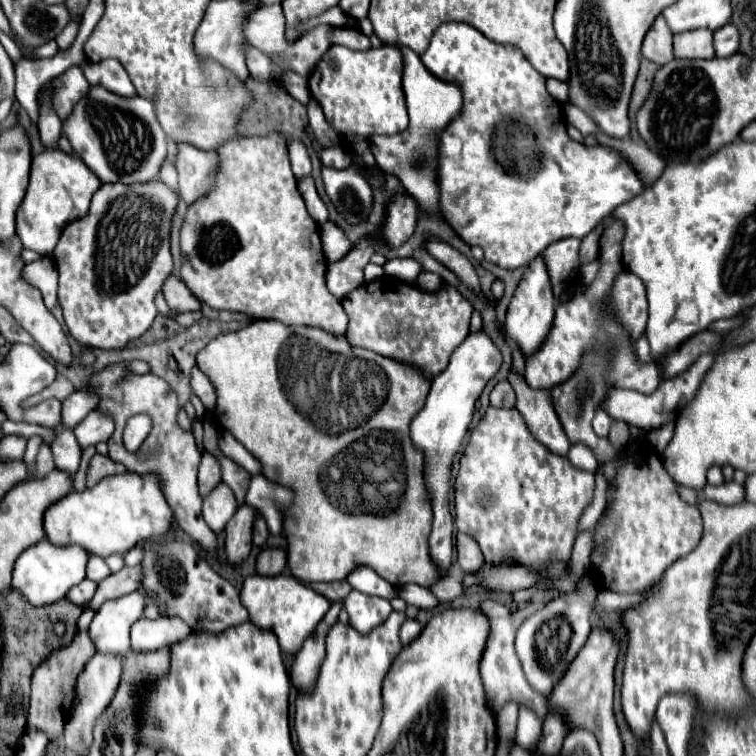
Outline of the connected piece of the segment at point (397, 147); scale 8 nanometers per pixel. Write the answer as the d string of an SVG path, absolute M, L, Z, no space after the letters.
M399 47L405 59L405 71L403 71L403 91L409 103L409 119L411 125L407 131L399 133L397 137L387 135L387 137L371 137L369 147L375 155L375 161L381 169L385 169L387 173L393 173L399 177L399 181L405 185L405 189L423 205L425 211L439 215L439 187L435 183L435 169L423 167L419 165L419 161L429 161L435 159L435 143L437 143L437 135L441 133L441 129L445 129L445 125L459 113L461 105L463 105L463 97L461 97L461 89L457 85L451 85L447 81L441 81L437 77L433 77L425 65L421 63L419 55L413 53L407 47Z

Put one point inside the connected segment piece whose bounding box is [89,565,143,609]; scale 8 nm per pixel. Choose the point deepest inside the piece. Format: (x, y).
(128, 579)

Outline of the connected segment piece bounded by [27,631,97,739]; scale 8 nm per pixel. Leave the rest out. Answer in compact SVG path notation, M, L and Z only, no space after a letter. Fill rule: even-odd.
M81 631L75 635L73 643L69 647L63 647L59 651L53 651L33 673L31 681L31 707L27 713L27 723L31 727L37 727L45 731L51 739L61 739L63 737L63 725L69 717L73 699L75 699L75 677L83 671L83 665L97 653L95 643L91 641L87 631ZM63 705L63 713L61 713Z

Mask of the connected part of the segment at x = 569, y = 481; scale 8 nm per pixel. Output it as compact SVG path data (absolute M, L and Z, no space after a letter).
M489 407L471 431L471 439L461 455L455 479L455 527L479 543L487 563L497 563L505 555L513 555L519 565L541 569L547 563L567 561L571 557L577 521L591 503L593 489L595 475L575 469L567 457L559 457L535 441L517 409Z

